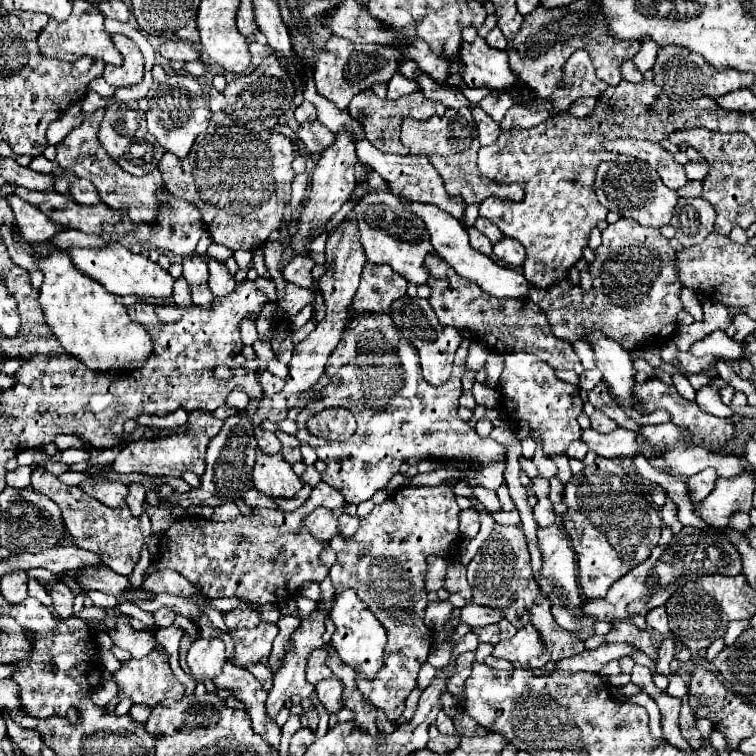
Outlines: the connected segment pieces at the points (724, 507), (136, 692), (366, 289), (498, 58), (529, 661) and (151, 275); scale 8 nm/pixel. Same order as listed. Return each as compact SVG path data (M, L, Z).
M742 473L738 477L722 479L718 477L714 491L694 507L694 513L708 525L718 531L726 529L730 517L738 511L748 513L752 509L754 493L754 475Z
M152 651L144 659L124 661L114 673L118 685L118 699L130 697L134 703L156 707L164 699L184 699L184 685L174 683L168 655Z
M364 265L360 275L360 287L352 301L352 317L364 313L386 313L392 315L392 303L406 295L408 283L400 279L390 267Z
M476 37L472 43L462 41L458 57L462 63L460 77L468 87L488 87L490 91L506 91L520 85L516 75L508 67L506 51L492 49L484 37Z
M528 623L514 635L514 639L500 641L494 647L494 657L506 659L510 663L518 661L524 669L534 669L544 667L546 661L550 661L550 649L540 639L538 629Z
M108 243L102 249L68 247L64 251L70 255L74 267L80 273L98 281L104 289L108 289L114 295L136 295L136 297L154 297L154 299L172 297L174 279L168 275L168 271L164 271L162 267L152 263L148 257L144 257L140 253L132 253L128 247L124 247L120 243Z

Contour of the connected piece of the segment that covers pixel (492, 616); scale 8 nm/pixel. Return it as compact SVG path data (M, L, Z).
M468 603L462 609L462 623L466 623L468 627L486 627L490 623L500 623L504 619L504 613L496 607L486 607L486 605L476 605L476 603Z

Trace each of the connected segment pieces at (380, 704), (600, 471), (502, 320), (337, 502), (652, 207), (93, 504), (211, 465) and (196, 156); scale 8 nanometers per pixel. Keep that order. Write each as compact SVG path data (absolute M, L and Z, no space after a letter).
M448 485L436 487L402 487L390 495L382 505L376 505L374 511L360 521L360 529L352 537L334 537L330 547L336 553L336 563L330 567L330 579L334 583L336 593L344 591L344 587L354 589L356 595L366 603L366 607L376 615L376 619L388 631L388 643L384 651L384 665L376 673L374 679L356 677L358 689L362 695L378 709L386 713L386 717L394 723L400 719L404 711L404 703L412 689L416 687L416 677L432 649L432 631L424 625L424 613L428 607L428 593L424 587L426 575L426 557L428 555L456 555L456 539L458 539L458 513L454 493Z
M598 457L592 467L584 467L584 471L574 475L564 489L568 511L562 515L562 527L572 539L578 559L578 583L586 599L602 599L616 579L648 559L660 539L662 519L652 499L630 475L614 471L614 467L622 465Z
M428 259L428 267L432 267L432 279L428 281L432 287L432 297L428 301L436 311L440 323L456 327L458 331L468 327L468 331L472 331L474 337L480 337L480 341L488 345L492 351L534 353L550 367L570 369L578 375L584 371L580 357L576 355L572 345L568 341L554 337L546 315L536 303L518 299L496 299L482 291L476 283L456 275L456 271L452 271L452 267L448 267L448 263L444 263L442 259Z
M318 483L306 503L298 507L292 513L274 511L274 509L252 509L252 515L238 515L234 521L216 523L212 519L184 515L172 523L172 527L162 535L160 539L160 559L152 561L150 567L144 571L144 577L154 573L156 569L174 569L182 573L186 579L192 579L192 583L200 583L202 591L208 597L242 597L250 603L272 603L280 605L294 597L298 593L298 587L306 581L324 581L328 577L328 567L322 565L320 553L324 549L324 543L310 535L310 531L304 527L304 517L312 513L316 507L324 506L327 509L335 510L345 506L343 495L334 487L328 487L328 483Z
M618 155L610 163L600 163L596 175L596 195L600 203L610 211L616 211L622 217L630 217L640 225L654 229L660 229L670 223L672 211L678 203L678 193L662 183L656 169L652 169L648 163L642 163L640 159L624 155Z
M36 467L32 471L32 489L46 495L46 497L50 497L60 507L66 529L70 529L72 535L76 535L76 541L80 543L82 549L98 553L104 565L108 565L112 571L116 571L124 577L128 577L134 571L136 563L140 561L140 551L146 543L146 537L144 537L142 527L140 527L140 517L132 515L128 505L116 507L116 509L106 507L98 499L94 499L94 497L86 495L84 491L80 491L78 487L62 485L56 479L56 475L50 475L40 467Z
M248 411L226 419L218 437L208 443L206 471L200 477L200 487L190 489L186 493L172 493L170 497L166 497L166 501L170 505L178 505L182 509L188 509L190 505L218 507L222 503L230 503L230 501L236 501L238 497L244 497L244 491L248 491L248 487L252 487L252 463L254 463L256 451L258 451L258 445L254 439Z
M214 113L208 129L196 137L190 155L178 159L166 153L158 169L172 195L182 195L200 207L212 239L238 251L262 247L268 235L280 229L284 207L290 201L294 157L294 145L286 135L274 129L256 133L236 125L224 113Z

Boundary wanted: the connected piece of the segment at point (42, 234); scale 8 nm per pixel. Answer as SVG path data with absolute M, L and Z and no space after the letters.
M8 195L8 203L12 205L12 211L16 215L16 223L20 227L20 233L24 235L24 239L28 239L32 243L46 241L66 229L64 225L48 219L38 207L22 201L18 195Z

